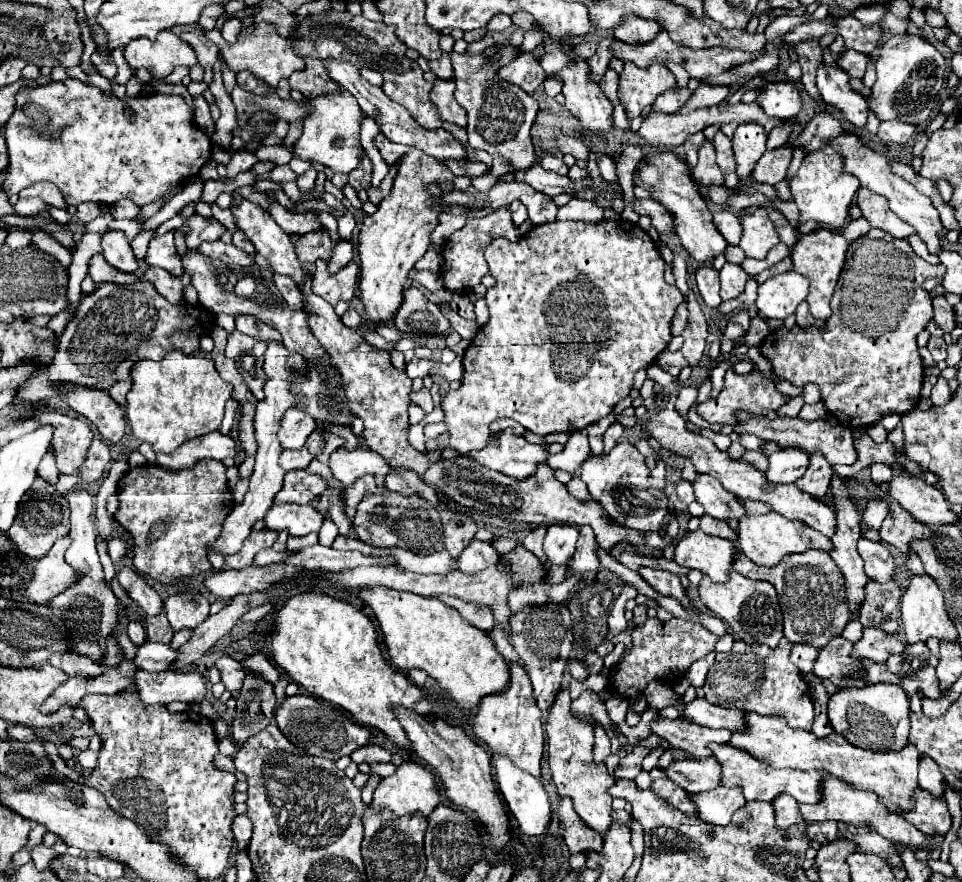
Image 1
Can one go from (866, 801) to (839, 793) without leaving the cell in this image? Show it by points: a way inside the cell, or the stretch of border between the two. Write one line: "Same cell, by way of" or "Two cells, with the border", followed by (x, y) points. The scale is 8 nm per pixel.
Same cell, by way of (853, 798)

